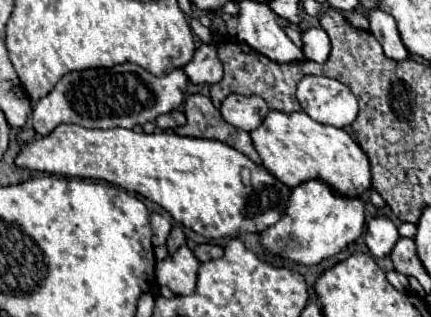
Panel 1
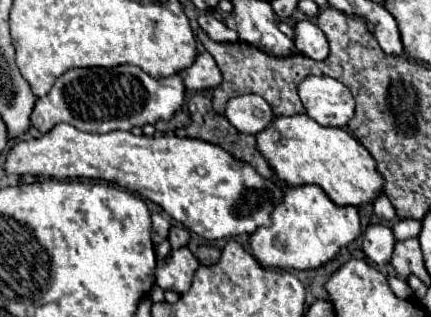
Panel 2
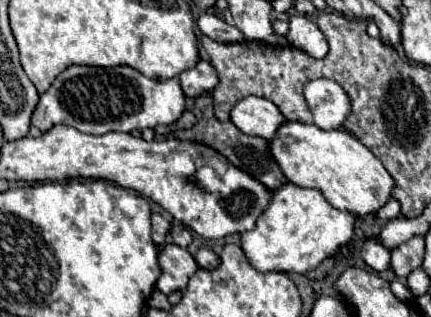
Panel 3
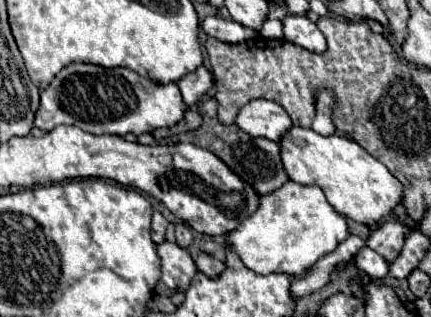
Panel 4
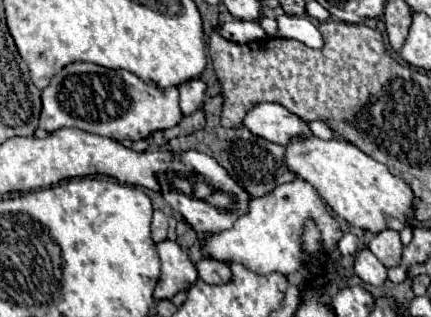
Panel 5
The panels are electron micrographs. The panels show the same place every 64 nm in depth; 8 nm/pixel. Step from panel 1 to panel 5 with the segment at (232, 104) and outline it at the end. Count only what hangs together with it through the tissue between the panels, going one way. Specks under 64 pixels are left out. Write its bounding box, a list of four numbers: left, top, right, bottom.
[244,102,312,146]

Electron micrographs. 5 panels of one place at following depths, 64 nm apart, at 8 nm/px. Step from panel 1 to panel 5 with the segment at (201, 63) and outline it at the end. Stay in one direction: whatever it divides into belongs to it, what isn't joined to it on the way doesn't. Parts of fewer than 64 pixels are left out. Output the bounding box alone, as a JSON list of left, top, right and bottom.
[178,78,206,116]

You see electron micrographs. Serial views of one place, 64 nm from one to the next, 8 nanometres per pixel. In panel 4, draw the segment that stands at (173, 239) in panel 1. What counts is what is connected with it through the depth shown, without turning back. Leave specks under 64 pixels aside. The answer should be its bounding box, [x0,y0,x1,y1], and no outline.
[176,222,192,248]

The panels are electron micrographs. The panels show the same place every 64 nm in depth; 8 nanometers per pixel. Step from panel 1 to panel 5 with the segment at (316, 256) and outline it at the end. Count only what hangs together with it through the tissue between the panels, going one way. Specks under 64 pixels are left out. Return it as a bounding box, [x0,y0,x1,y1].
[204,178,342,274]

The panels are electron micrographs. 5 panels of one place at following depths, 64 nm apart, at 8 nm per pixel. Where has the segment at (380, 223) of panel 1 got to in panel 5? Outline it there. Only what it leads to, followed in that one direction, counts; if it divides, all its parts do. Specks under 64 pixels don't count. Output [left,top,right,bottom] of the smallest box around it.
[354,248,386,286]

